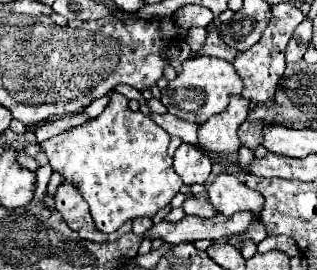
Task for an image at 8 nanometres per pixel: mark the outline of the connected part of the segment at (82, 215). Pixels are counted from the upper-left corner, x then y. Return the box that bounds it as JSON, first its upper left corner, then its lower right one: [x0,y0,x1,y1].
[54,182,132,242]

